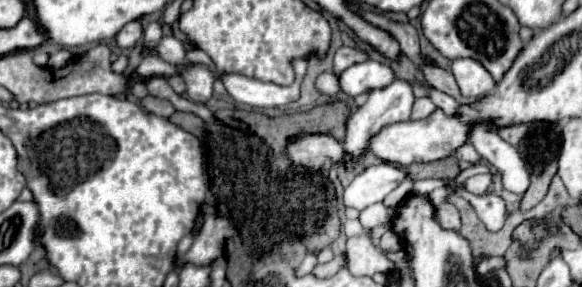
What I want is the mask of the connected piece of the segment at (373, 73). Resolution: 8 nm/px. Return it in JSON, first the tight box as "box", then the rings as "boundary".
{"box":[338,60,394,98],"boundary":[[[366,60],[366,62],[346,68],[338,76],[338,80],[340,80],[340,88],[348,96],[354,98],[366,90],[376,90],[382,86],[388,86],[394,80],[394,74],[388,66],[374,62],[374,60]]]}

